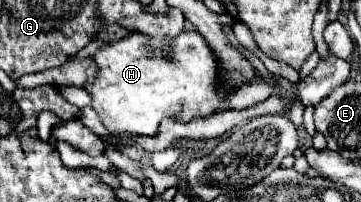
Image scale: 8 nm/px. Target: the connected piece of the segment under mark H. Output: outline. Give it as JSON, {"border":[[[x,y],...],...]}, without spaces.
{"border":[[[182,31],[178,37],[170,39],[170,59],[162,53],[152,53],[146,43],[146,35],[132,33],[120,41],[102,45],[94,55],[90,55],[98,75],[82,87],[92,95],[92,109],[112,135],[130,133],[154,137],[164,117],[176,117],[188,123],[190,119],[206,117],[222,109],[244,109],[256,105],[278,89],[276,77],[258,75],[250,85],[242,83],[232,93],[220,95],[218,61],[198,31]]]}

